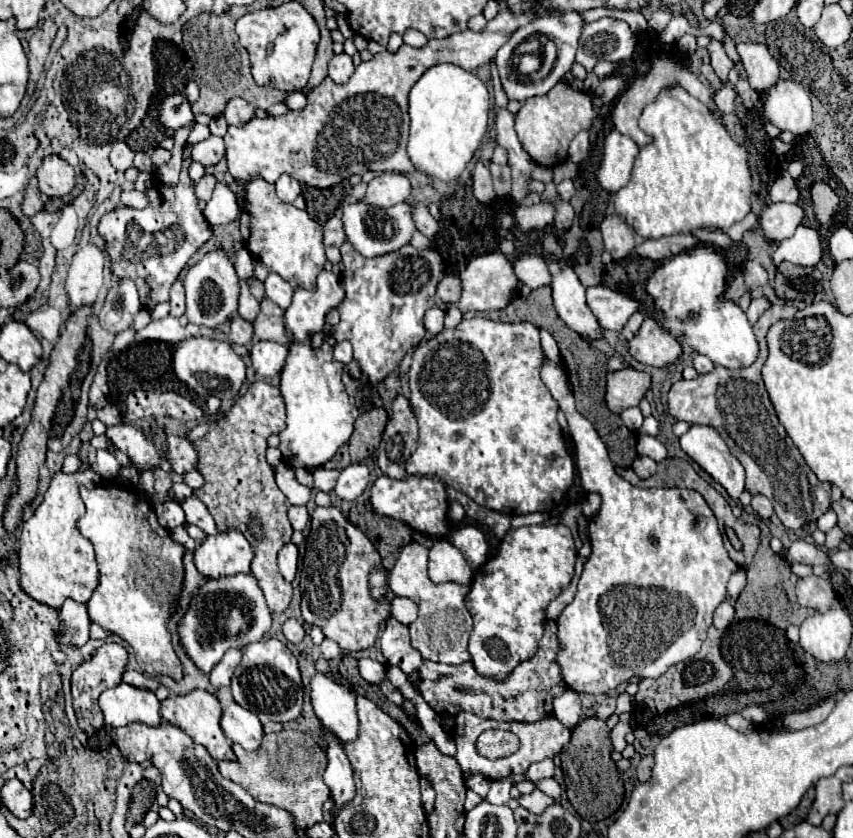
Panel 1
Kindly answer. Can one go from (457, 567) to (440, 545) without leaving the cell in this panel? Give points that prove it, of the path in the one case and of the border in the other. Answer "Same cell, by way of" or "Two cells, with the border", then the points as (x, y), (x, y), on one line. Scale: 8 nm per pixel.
Same cell, by way of (452, 554)

